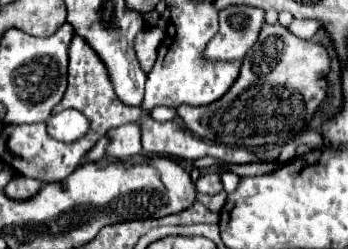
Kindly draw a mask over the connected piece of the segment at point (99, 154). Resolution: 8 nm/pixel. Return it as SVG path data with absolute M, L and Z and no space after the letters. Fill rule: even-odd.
M102 137L96 145L94 145L94 149L86 155L86 159L90 159L90 161L98 161L98 159L102 159L104 155L106 155L106 147L108 147L108 137Z

